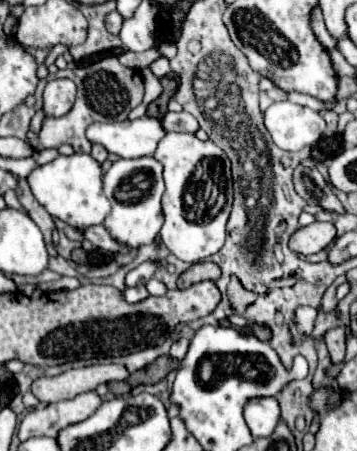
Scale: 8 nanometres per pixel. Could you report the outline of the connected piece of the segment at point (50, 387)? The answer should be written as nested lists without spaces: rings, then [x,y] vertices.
[[[94,364],[86,368],[66,370],[58,376],[42,376],[32,384],[32,392],[40,402],[60,402],[70,400],[82,392],[96,390],[98,384],[108,384],[114,380],[126,380],[130,374],[124,364]]]

